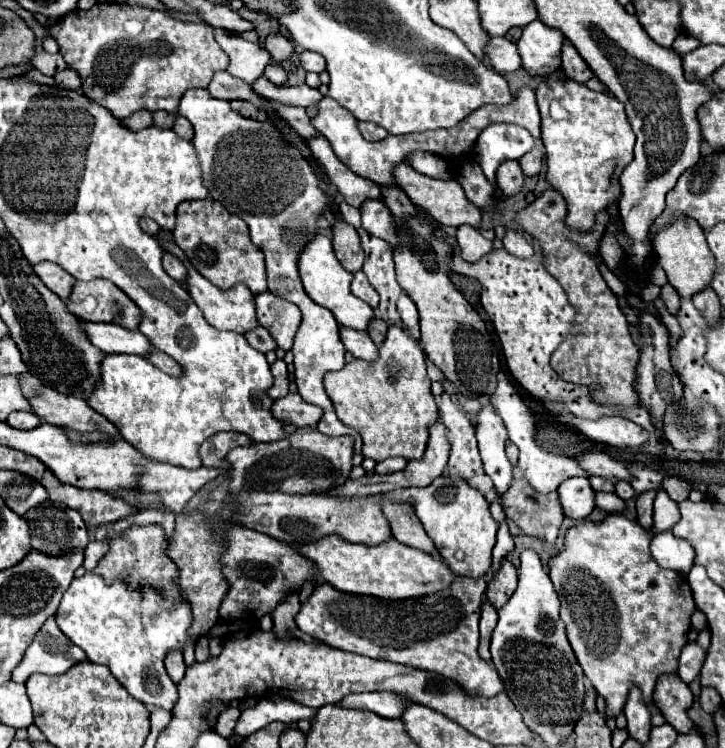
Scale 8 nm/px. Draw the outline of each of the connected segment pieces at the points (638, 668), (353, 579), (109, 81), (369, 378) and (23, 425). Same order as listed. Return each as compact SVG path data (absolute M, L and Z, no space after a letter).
M607 515L601 523L585 519L567 531L565 549L549 561L549 577L561 599L561 619L567 627L569 643L583 673L597 693L605 697L607 717L623 711L631 685L637 685L643 691L643 699L651 701L657 677L677 671L679 653L687 643L687 631L691 627L689 617L695 611L687 579L675 571L661 569L653 561L649 553L651 537L651 531L645 531L625 515Z
M329 535L311 545L299 547L299 553L309 557L315 563L315 569L321 573L321 577L335 589L345 593L373 595L379 599L421 597L449 587L449 583L455 579L455 573L447 567L447 563L413 547L401 545L395 539L389 539L387 543L381 543L377 547L367 547L347 543L341 537Z
M97 3L87 11L71 11L59 19L49 33L59 43L59 53L65 63L73 67L81 81L83 93L109 109L115 119L125 119L135 111L167 111L177 113L179 101L187 89L205 89L211 83L211 77L219 69L227 69L229 55L219 47L213 37L213 27L207 23L183 23L165 15L163 11L129 7L121 3Z
M389 327L385 341L379 345L379 359L369 363L363 359L353 359L339 371L331 371L323 379L325 391L329 399L335 405L337 417L341 423L353 427L361 439L363 439L363 455L373 461L383 461L389 457L405 457L409 459L421 459L425 453L425 445L429 439L427 427L435 423L437 419L437 403L431 393L431 381L427 377L425 369L425 353L421 345L411 339L405 329L401 327Z
M13 411L7 417L7 425L11 425L13 429L23 429L23 431L35 429L39 423L41 423L41 419L31 411Z

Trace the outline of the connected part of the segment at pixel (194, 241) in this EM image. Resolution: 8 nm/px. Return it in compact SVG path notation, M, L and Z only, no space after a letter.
M183 201L177 207L177 225L173 229L175 243L185 251L191 265L213 285L229 289L245 283L253 295L267 291L265 261L259 247L249 239L249 227L243 219L231 215L219 201Z

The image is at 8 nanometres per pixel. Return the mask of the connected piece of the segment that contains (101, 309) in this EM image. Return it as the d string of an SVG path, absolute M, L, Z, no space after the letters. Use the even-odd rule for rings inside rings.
M101 277L91 279L89 283L75 281L73 291L69 295L67 309L69 309L69 313L73 313L75 317L79 317L83 321L115 323L115 325L121 325L131 331L135 331L141 321L139 307L123 291L119 291L115 283L101 279ZM89 295L97 301L97 307L91 313L87 313L79 305L81 299L85 299Z

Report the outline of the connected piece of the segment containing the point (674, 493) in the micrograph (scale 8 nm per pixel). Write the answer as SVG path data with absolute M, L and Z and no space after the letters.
M665 477L665 479L663 479L663 489L667 491L667 495L669 495L673 501L681 503L683 499L687 499L687 495L689 495L689 491L691 491L691 485L689 485L687 481L683 481L681 477Z

